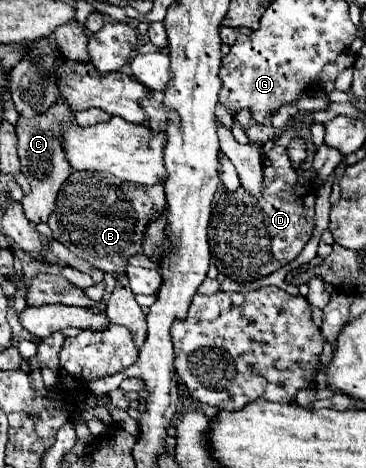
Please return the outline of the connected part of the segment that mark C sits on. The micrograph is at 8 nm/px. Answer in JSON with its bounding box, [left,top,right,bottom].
[16,101,72,223]

